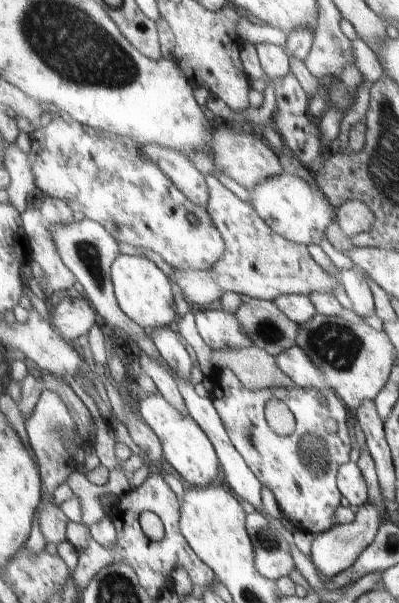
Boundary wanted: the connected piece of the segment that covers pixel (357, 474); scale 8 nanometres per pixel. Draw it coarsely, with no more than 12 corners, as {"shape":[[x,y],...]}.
{"shape":[[357,463],[338,470],[338,490],[357,508],[369,500],[367,480]]}

